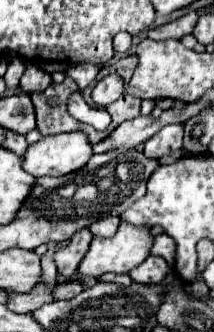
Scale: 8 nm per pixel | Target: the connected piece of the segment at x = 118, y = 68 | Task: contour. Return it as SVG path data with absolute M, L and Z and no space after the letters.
M126 56L126 58L122 58L122 60L118 60L118 62L114 62L114 64L106 64L102 70L100 70L100 76L104 74L112 74L112 72L116 72L116 74L122 74L122 76L130 76L132 72L134 72L134 68L136 68L136 56Z

